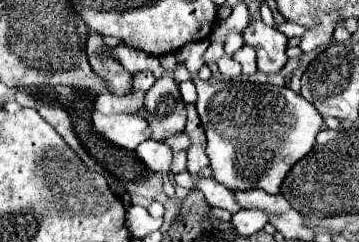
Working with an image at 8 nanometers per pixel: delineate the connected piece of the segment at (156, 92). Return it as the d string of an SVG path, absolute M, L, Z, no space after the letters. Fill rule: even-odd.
M163 55L161 65L165 67L167 75L155 81L145 97L145 111L149 113L147 123L153 141L165 141L171 137L171 133L181 133L185 129L185 103L179 87L171 79L171 71L177 65L175 55Z

